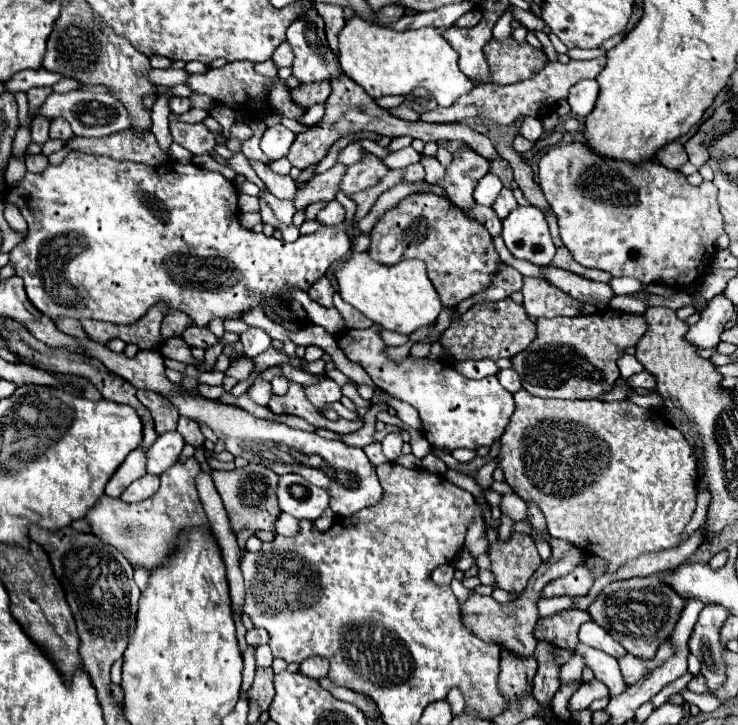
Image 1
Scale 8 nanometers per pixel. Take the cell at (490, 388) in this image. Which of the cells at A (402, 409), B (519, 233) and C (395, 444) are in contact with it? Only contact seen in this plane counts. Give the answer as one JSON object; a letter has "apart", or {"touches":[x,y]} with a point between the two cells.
{"A":{"touches":[409,405]},"B":"apart","C":"apart"}

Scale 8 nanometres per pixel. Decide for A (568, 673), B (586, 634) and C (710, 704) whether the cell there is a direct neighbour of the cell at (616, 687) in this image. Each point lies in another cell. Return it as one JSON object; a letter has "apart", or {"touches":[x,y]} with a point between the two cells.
{"A":{"touches":[581,657]},"B":{"touches":[598,648]},"C":"apart"}

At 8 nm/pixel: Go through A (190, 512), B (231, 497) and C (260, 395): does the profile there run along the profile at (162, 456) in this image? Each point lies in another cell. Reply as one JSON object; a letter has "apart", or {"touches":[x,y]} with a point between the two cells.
{"A":{"touches":[167,469]},"B":"apart","C":"apart"}

